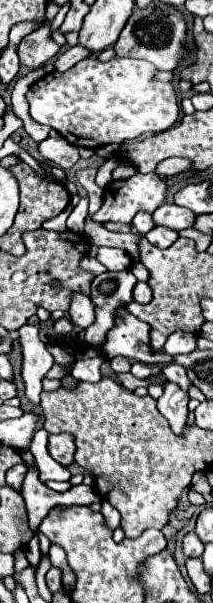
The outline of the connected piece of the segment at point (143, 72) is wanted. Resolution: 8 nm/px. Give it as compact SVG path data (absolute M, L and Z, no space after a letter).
M94 56L80 60L76 66L72 66L66 72L52 72L46 74L42 80L34 82L26 94L26 100L30 104L30 116L54 128L60 132L70 144L76 146L88 146L98 148L104 144L118 144L126 140L134 140L140 134L156 134L168 130L178 120L178 104L174 94L174 84L170 82L156 82L154 80L156 68L150 62L144 60L132 60L132 58L112 58L110 62L98 62Z

